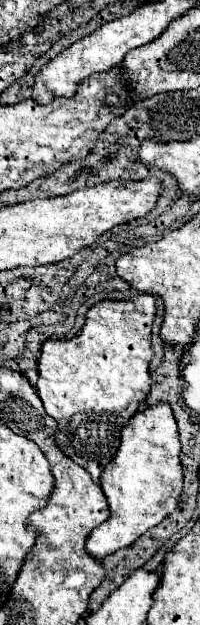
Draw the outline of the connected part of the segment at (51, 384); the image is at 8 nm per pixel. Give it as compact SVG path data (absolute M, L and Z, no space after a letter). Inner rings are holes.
M136 295L130 301L100 301L88 309L84 329L70 341L48 339L42 345L42 357L38 361L38 397L42 399L46 413L58 421L56 445L78 465L82 465L98 483L104 467L114 459L120 445L120 431L124 419L130 419L138 407L146 401L150 391L148 363L154 353L150 347L150 327L156 315L156 299L152 295Z

